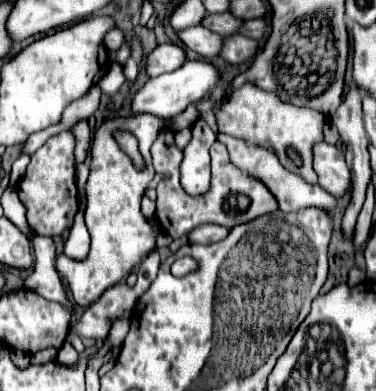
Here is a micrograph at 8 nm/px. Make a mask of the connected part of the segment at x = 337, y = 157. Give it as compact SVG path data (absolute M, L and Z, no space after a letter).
M326 142L314 144L312 154L314 154L314 170L318 176L318 184L332 196L340 198L350 188L350 174L344 154L336 146Z

